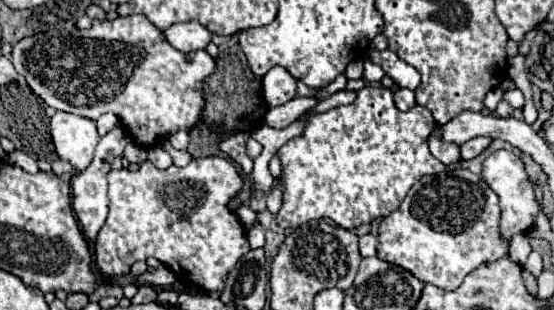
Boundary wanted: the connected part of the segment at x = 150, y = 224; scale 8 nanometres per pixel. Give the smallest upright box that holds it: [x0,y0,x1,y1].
[95,157,249,291]

